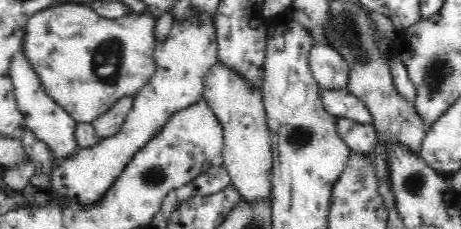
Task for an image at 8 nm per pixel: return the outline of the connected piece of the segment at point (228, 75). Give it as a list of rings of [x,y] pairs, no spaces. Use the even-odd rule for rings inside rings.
[[[220,60],[204,78],[203,102],[223,128],[223,165],[230,173],[231,184],[248,201],[271,196],[272,133],[263,106],[263,91]]]

